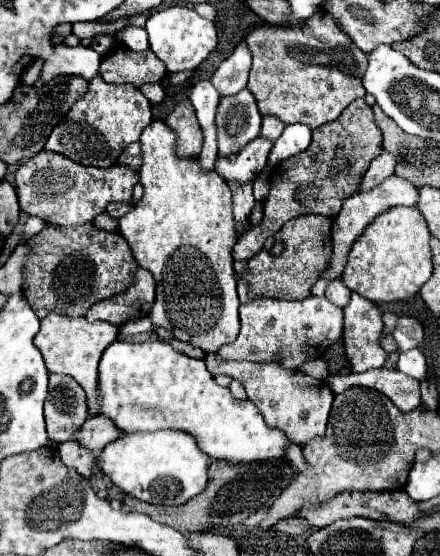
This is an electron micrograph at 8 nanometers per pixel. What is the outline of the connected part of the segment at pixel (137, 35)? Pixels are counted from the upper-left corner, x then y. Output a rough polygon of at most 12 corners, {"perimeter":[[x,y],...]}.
{"perimeter":[[127,26],[117,38],[131,50],[147,50],[145,28]]}

